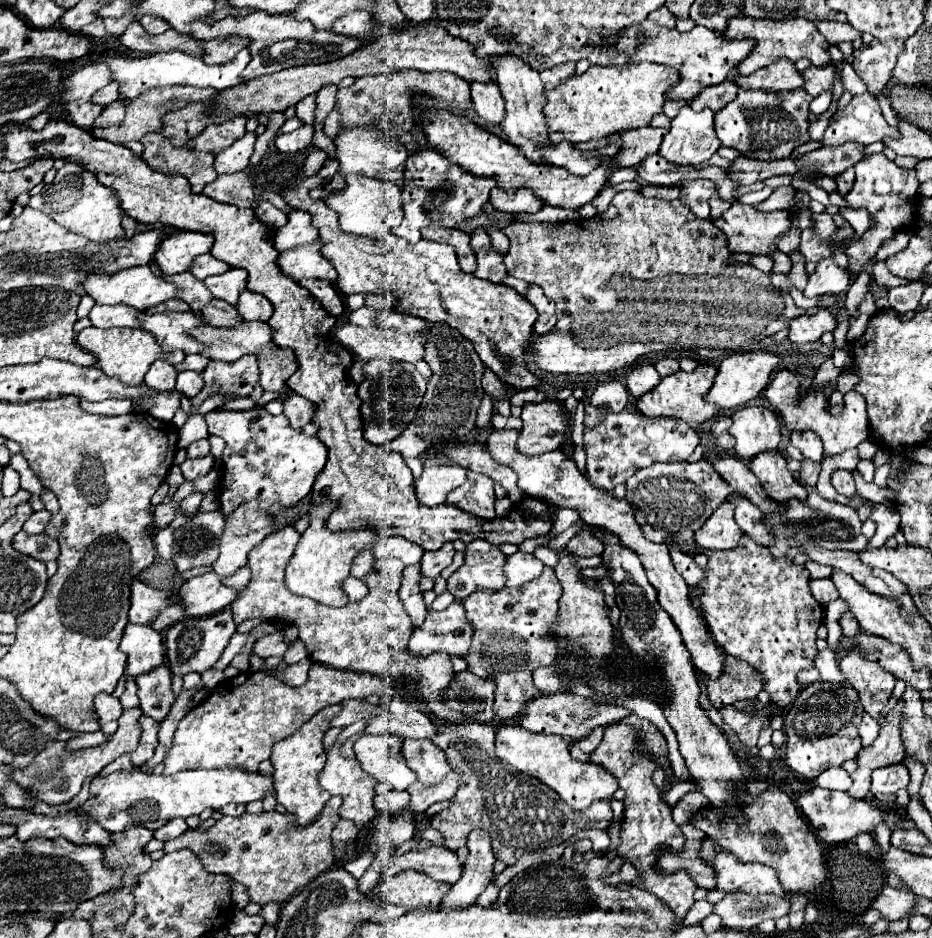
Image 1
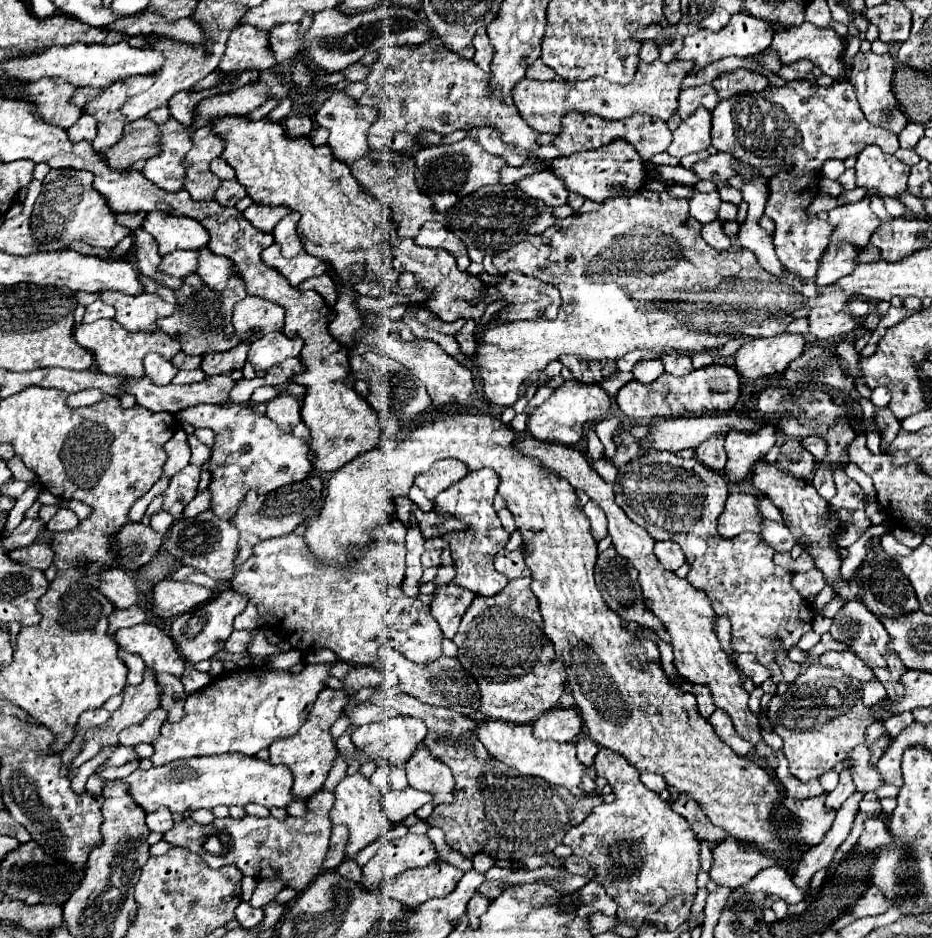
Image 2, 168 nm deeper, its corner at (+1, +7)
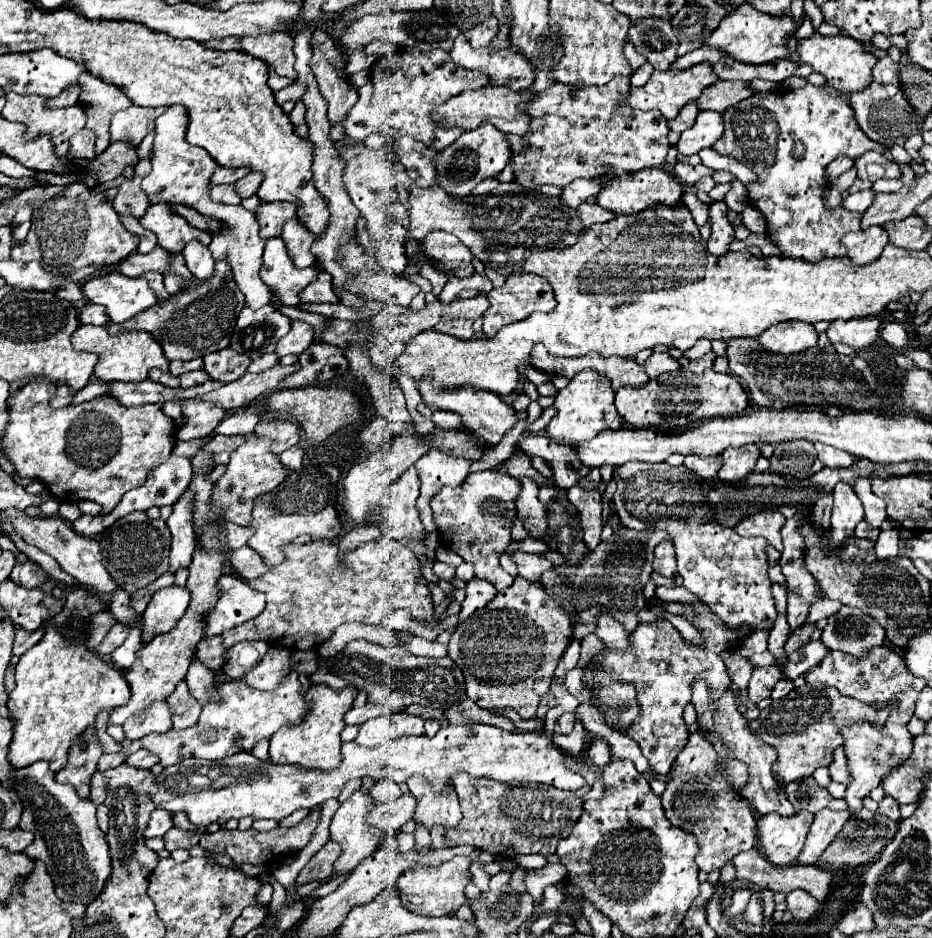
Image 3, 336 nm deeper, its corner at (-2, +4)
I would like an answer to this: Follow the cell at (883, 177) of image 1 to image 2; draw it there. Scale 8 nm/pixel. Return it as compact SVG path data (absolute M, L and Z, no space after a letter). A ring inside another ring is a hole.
M877 145L865 147L857 155L857 187L873 189L881 197L897 199L899 193L907 191L909 165L901 163L895 155L885 155Z

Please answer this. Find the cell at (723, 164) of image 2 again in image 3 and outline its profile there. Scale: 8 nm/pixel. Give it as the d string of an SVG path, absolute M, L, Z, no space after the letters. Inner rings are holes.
M676 162L674 164L674 174L680 178L682 184L696 184L700 178L704 176L712 176L714 170L698 164L698 166L690 166L690 164L684 164L684 162Z

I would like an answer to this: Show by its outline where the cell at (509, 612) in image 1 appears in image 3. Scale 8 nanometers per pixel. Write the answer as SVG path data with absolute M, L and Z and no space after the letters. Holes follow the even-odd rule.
M518 576L512 586L498 592L486 608L456 626L448 644L448 656L462 668L466 696L480 708L500 710L508 706L528 720L540 700L532 690L534 680L554 674L570 638L572 622L562 614L554 596L550 596L542 584Z

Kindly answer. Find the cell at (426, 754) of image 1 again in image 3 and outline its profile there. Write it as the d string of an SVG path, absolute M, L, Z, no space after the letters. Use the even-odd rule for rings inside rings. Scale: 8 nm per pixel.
M412 776L408 780L408 788L416 798L416 810L414 810L416 824L422 824L424 828L432 830L436 826L454 828L460 822L462 812L458 796L452 790L436 794L434 788L422 776Z

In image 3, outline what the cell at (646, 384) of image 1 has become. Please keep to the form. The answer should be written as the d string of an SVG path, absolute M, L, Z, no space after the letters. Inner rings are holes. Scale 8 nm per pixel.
M654 352L646 362L644 362L644 368L646 368L646 374L650 378L656 378L660 374L666 374L666 372L674 372L680 368L680 364L676 362L676 358L672 358L670 354L660 354L660 352Z

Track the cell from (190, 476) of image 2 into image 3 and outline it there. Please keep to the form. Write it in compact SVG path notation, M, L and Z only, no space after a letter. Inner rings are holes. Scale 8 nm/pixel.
M184 492L174 504L174 512L168 518L168 528L172 532L172 550L170 550L170 568L174 574L180 568L188 568L192 562L192 552L196 546L192 530L192 498L190 492Z

